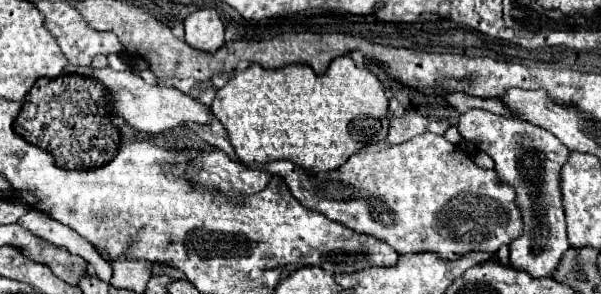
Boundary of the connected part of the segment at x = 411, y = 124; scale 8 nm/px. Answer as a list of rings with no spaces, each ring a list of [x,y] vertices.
[[[404,113],[402,117],[392,117],[390,119],[390,131],[386,137],[388,145],[396,145],[402,141],[408,141],[412,137],[418,137],[422,133],[436,133],[436,135],[444,135],[444,131],[448,129],[448,121],[434,121],[428,117],[422,117],[418,113]]]

